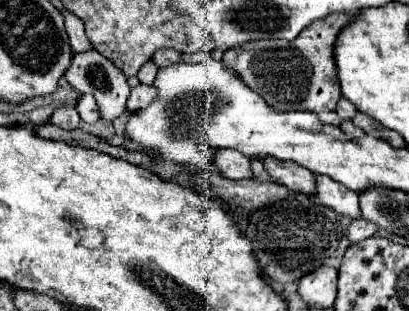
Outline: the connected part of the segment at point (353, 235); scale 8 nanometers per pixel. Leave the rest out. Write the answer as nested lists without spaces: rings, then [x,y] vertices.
[[[360,218],[360,220],[352,220],[352,224],[346,230],[346,236],[352,244],[356,244],[356,242],[362,242],[364,238],[374,236],[376,230],[378,230],[378,226],[374,222],[368,222],[368,220]]]

